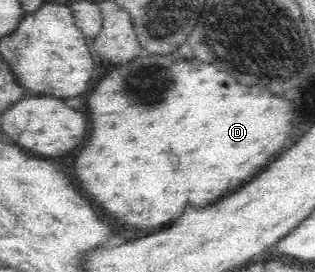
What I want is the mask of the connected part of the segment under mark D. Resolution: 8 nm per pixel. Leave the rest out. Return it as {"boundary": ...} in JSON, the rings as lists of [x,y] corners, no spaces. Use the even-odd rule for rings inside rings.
{"boundary":[[[141,54],[129,59],[129,65],[127,67],[116,65],[114,71],[110,71],[94,87],[94,91],[86,99],[86,109],[88,109],[88,125],[90,125],[90,131],[88,131],[86,143],[82,145],[80,153],[72,161],[72,175],[76,177],[76,183],[78,183],[80,191],[84,193],[84,197],[90,199],[90,203],[104,217],[114,219],[114,221],[118,221],[122,225],[132,227],[132,231],[144,231],[144,233],[152,233],[152,229],[160,229],[160,227],[166,227],[166,225],[174,223],[184,213],[186,207],[202,209],[202,207],[208,207],[208,205],[218,203],[220,197],[230,195],[232,189],[234,191],[240,189],[246,183],[246,179],[250,179],[252,175],[258,175],[260,173],[260,167],[268,163],[268,159],[272,157],[272,153],[276,153],[284,145],[284,139],[290,133],[290,119],[292,119],[292,113],[288,109],[288,103],[282,101],[282,99],[278,99],[278,97],[274,97],[266,89],[240,87],[226,73],[218,71],[214,65],[199,63],[195,57],[187,60],[178,54],[167,56]]]}

